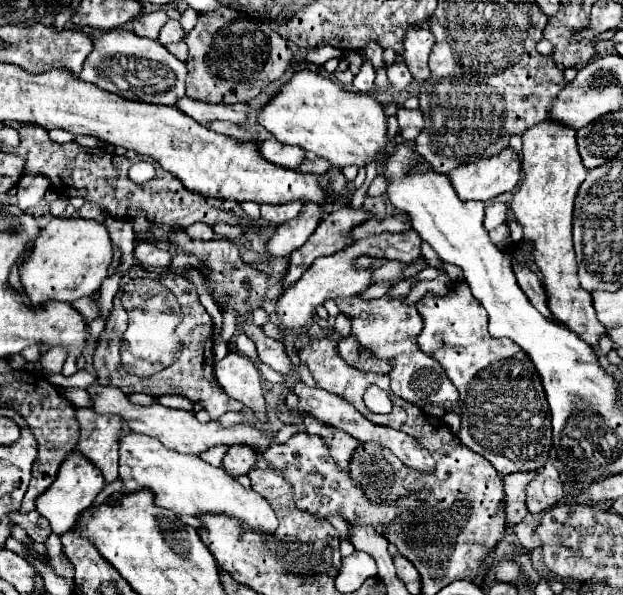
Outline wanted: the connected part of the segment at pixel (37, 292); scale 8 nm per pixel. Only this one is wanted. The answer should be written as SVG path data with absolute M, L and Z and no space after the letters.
M54 217L34 243L32 253L20 269L20 281L34 305L40 305L48 299L58 299L72 303L80 297L92 295L100 289L102 281L108 277L112 265L114 249L108 229L102 221L94 219L68 219Z

